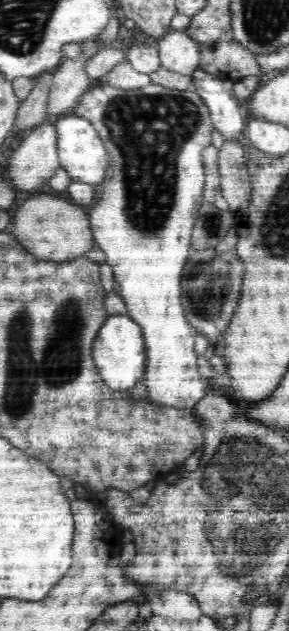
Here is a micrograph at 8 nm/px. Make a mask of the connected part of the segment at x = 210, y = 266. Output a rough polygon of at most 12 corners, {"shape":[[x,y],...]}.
{"shape":[[196,250],[183,267],[185,318],[212,346],[240,301],[236,252]]}

